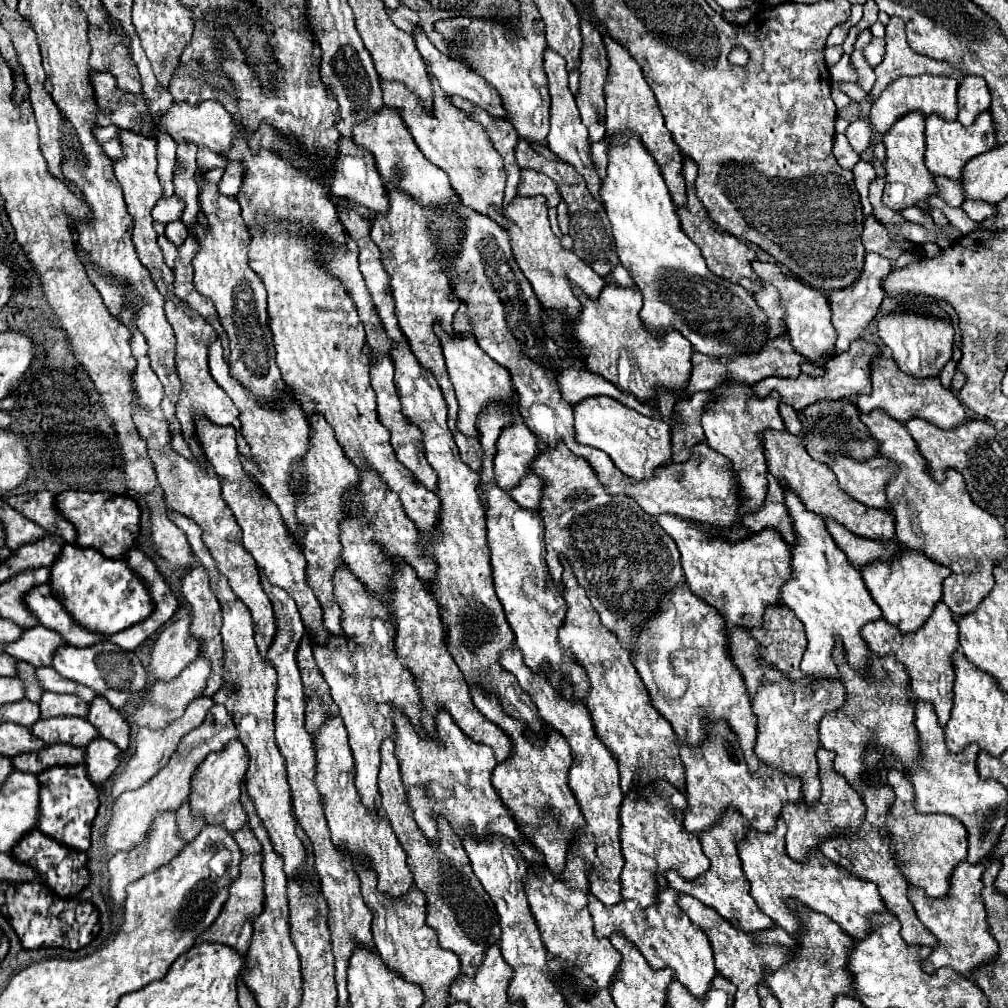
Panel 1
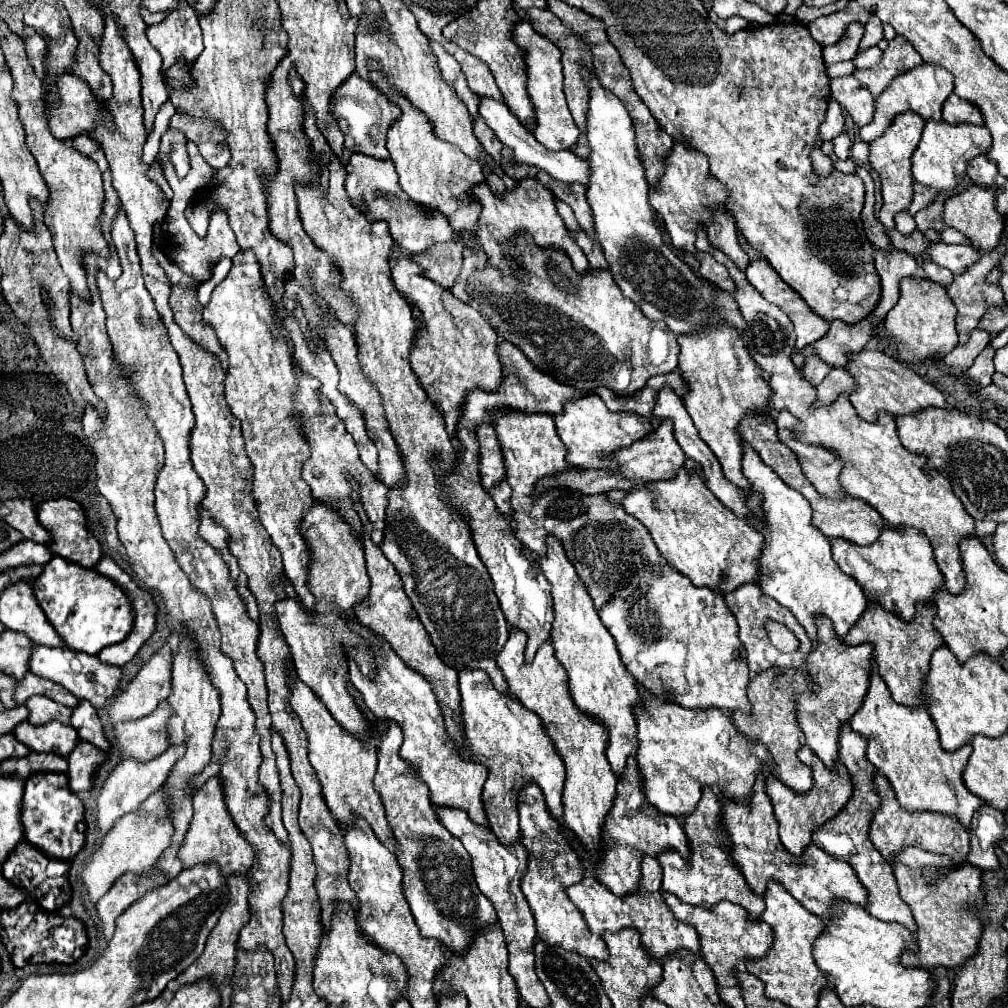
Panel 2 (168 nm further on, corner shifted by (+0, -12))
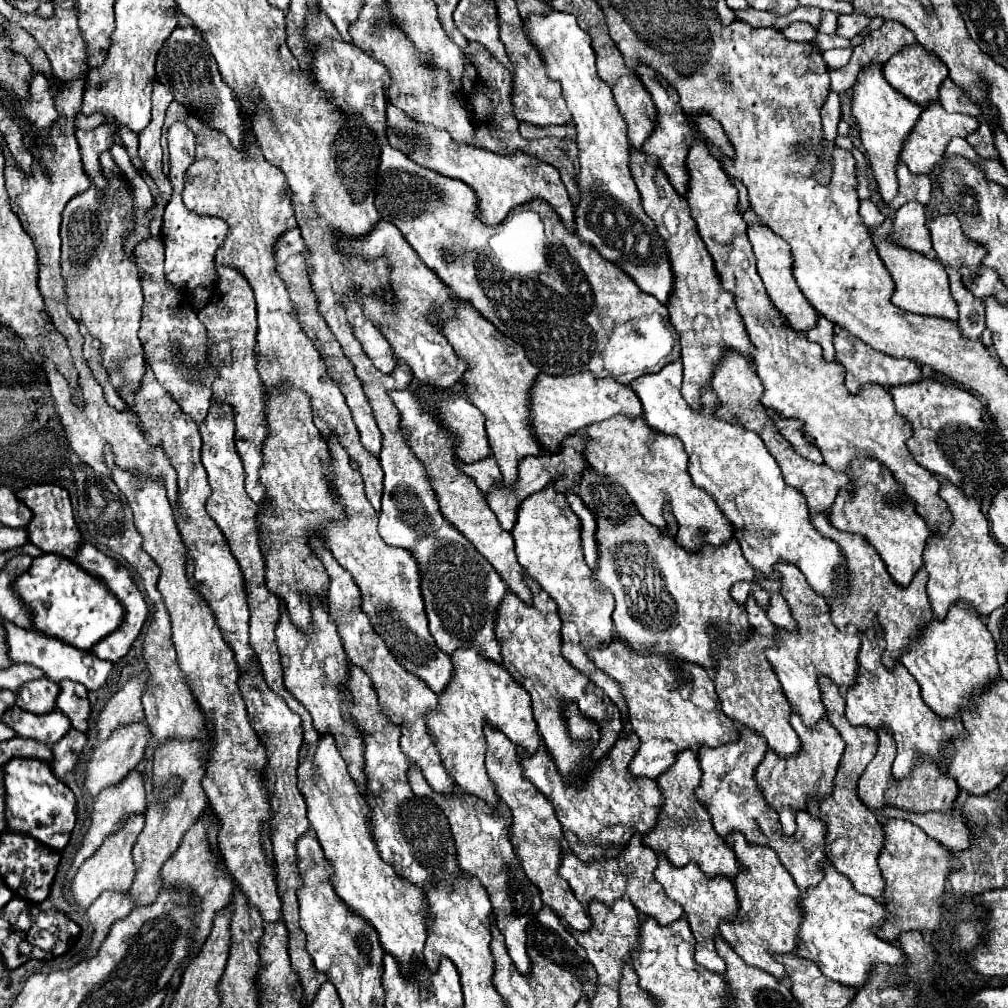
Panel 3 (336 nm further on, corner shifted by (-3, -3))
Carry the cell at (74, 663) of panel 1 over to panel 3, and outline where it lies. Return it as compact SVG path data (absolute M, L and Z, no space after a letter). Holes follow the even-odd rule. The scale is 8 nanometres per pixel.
M3 621L3 627L7 631L7 635L5 635L5 639L7 639L7 657L13 663L29 663L29 665L39 667L55 683L63 681L63 679L71 679L71 681L77 681L77 683L85 685L89 691L95 691L95 689L99 689L105 683L105 679L111 673L113 663L103 661L103 659L95 657L89 651L79 651L75 647L65 645L59 639L53 639L53 637L41 635L37 631L29 631L29 629L17 627L11 621Z

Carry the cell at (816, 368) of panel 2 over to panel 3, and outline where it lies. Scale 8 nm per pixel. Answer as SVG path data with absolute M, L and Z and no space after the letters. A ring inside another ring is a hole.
M819 315L817 325L805 333L809 341L815 341L823 347L823 357L827 361L835 361L835 349L833 349L833 323Z

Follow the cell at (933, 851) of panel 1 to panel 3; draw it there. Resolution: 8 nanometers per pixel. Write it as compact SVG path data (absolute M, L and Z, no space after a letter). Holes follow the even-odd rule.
M879 729L877 737L879 737L877 753L859 777L859 785L857 785L859 799L873 811L879 811L885 805L893 805L893 807L901 807L905 811L915 811L915 813L927 813L927 811L949 813L959 793L957 783L947 773L943 773L937 765L931 765L931 761L923 761L923 765L919 765L919 769L915 769L915 773L911 773L907 781L895 781L891 773L895 741L891 741L891 733L887 733L887 729Z

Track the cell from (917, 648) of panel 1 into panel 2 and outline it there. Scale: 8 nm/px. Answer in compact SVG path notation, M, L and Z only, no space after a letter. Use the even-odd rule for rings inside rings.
M868 604L868 610L860 620L854 624L854 628L846 634L846 644L872 644L874 646L874 660L878 664L880 676L888 684L892 698L898 704L904 706L926 706L928 700L924 696L924 682L930 670L930 658L934 650L944 646L944 638L934 628L934 606L920 606L914 622L904 622L898 616L894 616L888 610L882 610L880 606Z

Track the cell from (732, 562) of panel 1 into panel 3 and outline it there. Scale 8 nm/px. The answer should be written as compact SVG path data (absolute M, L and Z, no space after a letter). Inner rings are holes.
M611 417L601 423L587 425L587 429L581 429L577 435L587 437L583 455L589 461L589 465L601 475L607 475L615 479L619 485L623 485L633 503L637 505L639 513L649 523L665 529L667 523L663 507L667 499L671 501L671 511L679 525L677 543L685 549L697 551L705 543L723 545L727 539L733 537L733 527L723 517L715 501L703 489L697 489L693 485L687 473L689 459L679 437L657 433L645 423L643 417Z

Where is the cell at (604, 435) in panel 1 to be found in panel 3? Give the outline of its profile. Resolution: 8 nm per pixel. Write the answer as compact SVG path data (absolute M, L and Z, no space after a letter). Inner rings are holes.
M591 373L579 375L537 375L537 381L529 393L531 403L531 429L537 433L539 445L547 453L555 453L565 437L579 431L585 425L599 423L613 415L627 415L639 417L643 413L639 397L627 385L617 383L613 377L595 379Z

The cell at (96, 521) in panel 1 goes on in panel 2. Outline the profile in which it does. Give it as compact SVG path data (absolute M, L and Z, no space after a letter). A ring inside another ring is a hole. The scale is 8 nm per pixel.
M68 498L42 502L38 506L38 520L52 536L52 542L48 544L48 548L54 554L58 554L70 562L76 562L84 568L96 568L96 562L100 562L104 552L102 552L100 542L94 538L94 532L88 528L88 518L86 518L86 514L78 502L68 500Z

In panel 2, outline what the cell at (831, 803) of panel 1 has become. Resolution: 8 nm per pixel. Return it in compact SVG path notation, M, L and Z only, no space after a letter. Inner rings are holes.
M802 746L802 762L806 766L810 766L812 774L814 774L814 788L810 792L796 794L788 786L784 786L778 778L770 776L766 780L766 794L772 800L774 816L780 824L780 840L792 856L800 856L804 852L804 848L810 844L810 834L814 830L818 830L818 826L824 826L824 822L832 820L834 814L838 814L848 804L848 798L852 798L850 774L842 762L836 762L836 768L828 770L822 764L822 760L816 758L816 754L808 746Z

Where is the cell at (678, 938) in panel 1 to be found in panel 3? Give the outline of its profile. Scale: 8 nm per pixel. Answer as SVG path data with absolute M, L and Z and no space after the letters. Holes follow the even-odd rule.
M635 833L635 837L631 837L627 849L623 849L623 853L619 853L619 857L615 857L615 861L587 861L587 865L583 865L583 861L579 861L579 857L575 857L571 851L563 851L561 853L561 865L559 865L559 875L571 885L575 897L587 905L591 901L601 901L605 905L613 905L613 901L627 897L631 899L631 903L637 907L637 911L645 917L653 917L659 921L659 925L671 925L673 921L685 917L683 909L679 903L671 901L663 887L655 881L653 877L653 869L657 867L657 853L647 849L647 845L643 845L641 835Z

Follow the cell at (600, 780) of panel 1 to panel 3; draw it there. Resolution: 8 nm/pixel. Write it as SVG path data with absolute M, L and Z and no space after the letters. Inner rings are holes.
M527 575L527 583L531 585L531 593L533 593L531 605L523 603L519 597L507 591L507 595L503 597L495 613L495 637L501 645L503 667L531 695L531 705L533 705L537 727L539 727L539 735L543 737L559 771L567 777L569 783L581 781L585 773L609 753L615 739L619 737L623 729L621 711L603 693L603 689L595 687L583 673L579 673L575 667L571 667L569 661L563 659L561 655L561 619L559 619L555 601L529 575ZM571 699L579 705L579 711L585 717L593 719L601 727L601 741L597 745L589 747L585 743L571 741L567 723L563 719L563 707Z

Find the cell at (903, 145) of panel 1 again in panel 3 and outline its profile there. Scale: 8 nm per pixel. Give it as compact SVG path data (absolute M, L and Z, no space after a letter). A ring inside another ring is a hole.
M871 63L863 67L863 71L857 77L857 83L853 85L853 99L851 99L851 111L859 125L859 137L867 151L873 177L877 181L877 191L881 193L883 201L891 201L897 195L897 175L895 165L899 163L899 153L903 149L903 143L907 141L907 133L915 127L921 107L913 101L907 101L901 93L895 93L891 85L887 85L883 77L883 65Z

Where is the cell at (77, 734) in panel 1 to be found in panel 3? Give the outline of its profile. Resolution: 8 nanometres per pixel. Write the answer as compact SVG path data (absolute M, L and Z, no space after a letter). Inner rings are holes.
M17 705L11 707L7 713L3 713L1 719L19 737L31 737L45 745L53 745L55 741L59 741L59 737L63 737L63 733L67 733L67 729L71 727L67 717L63 717L63 713L51 711L45 715L35 715L19 709Z

